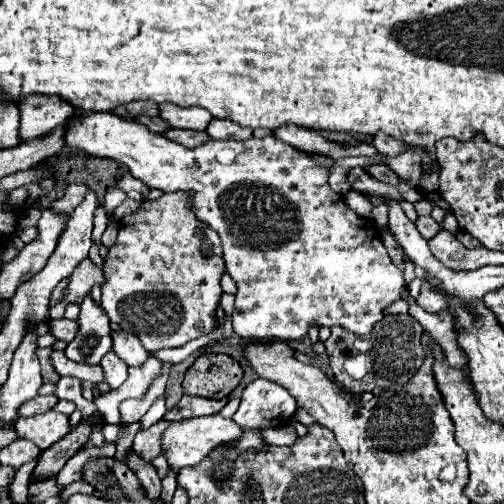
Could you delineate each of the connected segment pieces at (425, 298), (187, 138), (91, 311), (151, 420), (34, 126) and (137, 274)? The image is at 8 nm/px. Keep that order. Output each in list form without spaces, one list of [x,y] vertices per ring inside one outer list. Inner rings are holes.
[[[428,284],[422,286],[422,292],[420,292],[420,296],[418,296],[418,304],[420,304],[424,310],[428,310],[428,312],[440,312],[440,310],[444,310],[444,308],[448,306],[446,298],[444,298],[442,294],[432,292]]]
[[[168,128],[168,132],[162,134],[162,136],[166,136],[166,138],[172,140],[172,142],[178,142],[178,144],[182,144],[182,146],[186,146],[186,148],[196,148],[196,146],[204,144],[206,140],[210,140],[206,132],[178,130],[178,128]]]
[[[86,296],[80,306],[78,332],[74,340],[66,346],[64,354],[74,362],[96,366],[100,364],[102,356],[112,348],[110,332],[112,328],[106,312],[90,296]]]
[[[164,396],[160,398],[160,400],[156,400],[154,404],[152,404],[152,408],[140,418],[140,428],[144,430],[144,428],[150,428],[152,424],[156,424],[162,416],[164,416],[164,412],[166,412],[166,404],[164,404]]]
[[[24,96],[18,104],[20,108],[20,136],[22,140],[32,140],[46,136],[58,124],[70,118],[74,108],[68,108],[60,96]]]
[[[184,192],[162,194],[158,200],[144,200],[136,212],[122,218],[118,240],[108,252],[112,260],[112,322],[124,332],[138,336],[148,352],[182,346],[216,330],[214,314],[224,294],[220,278],[226,272],[222,246],[218,234],[188,210],[188,202],[190,198]]]

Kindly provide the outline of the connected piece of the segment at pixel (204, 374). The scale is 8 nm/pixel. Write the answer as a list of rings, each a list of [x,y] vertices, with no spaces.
[[[202,354],[188,368],[184,378],[184,394],[224,398],[242,380],[242,366],[226,354]]]

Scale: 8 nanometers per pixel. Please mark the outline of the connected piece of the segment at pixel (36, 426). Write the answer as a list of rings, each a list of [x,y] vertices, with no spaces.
[[[48,410],[30,418],[18,418],[14,428],[18,430],[18,438],[26,438],[40,450],[46,450],[70,432],[70,416]]]

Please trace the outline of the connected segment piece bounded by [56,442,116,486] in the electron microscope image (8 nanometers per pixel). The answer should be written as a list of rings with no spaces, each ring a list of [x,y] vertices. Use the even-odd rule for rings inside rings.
[[[106,442],[104,446],[90,446],[90,448],[82,448],[76,456],[72,456],[68,460],[68,464],[60,470],[60,474],[56,476],[60,486],[68,486],[74,480],[82,480],[82,472],[84,472],[84,464],[88,460],[98,460],[100,456],[114,456],[116,452],[116,444],[114,442]]]

